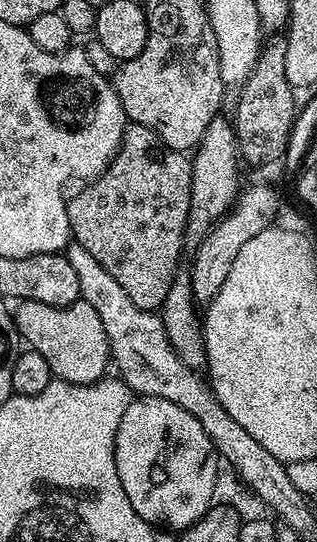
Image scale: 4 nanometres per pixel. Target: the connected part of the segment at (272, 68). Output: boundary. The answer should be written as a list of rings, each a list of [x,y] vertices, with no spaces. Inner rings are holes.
[[[271,37],[259,48],[259,56],[249,73],[249,77],[238,88],[239,100],[235,103],[233,126],[237,150],[244,164],[259,167],[262,163],[275,163],[287,151],[291,139],[291,126],[296,126],[295,95],[285,77],[286,38]]]

